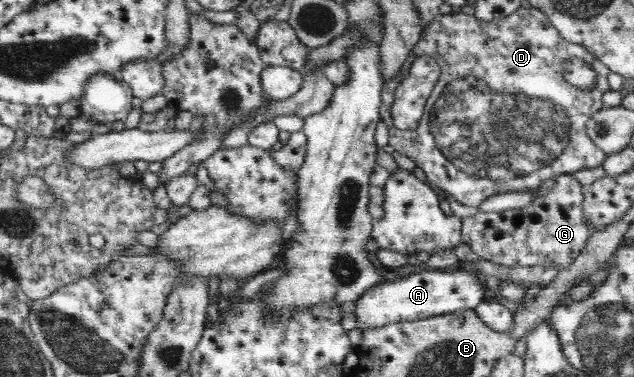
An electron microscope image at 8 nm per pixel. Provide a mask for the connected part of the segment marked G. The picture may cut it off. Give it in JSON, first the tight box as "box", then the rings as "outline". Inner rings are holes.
{"box":[462,174,593,272],"outline":[[[571,174],[546,179],[536,188],[530,204],[491,213],[478,211],[462,219],[462,240],[484,260],[506,266],[554,267],[558,272],[567,270],[593,233],[585,219],[582,188],[581,182]]]}

